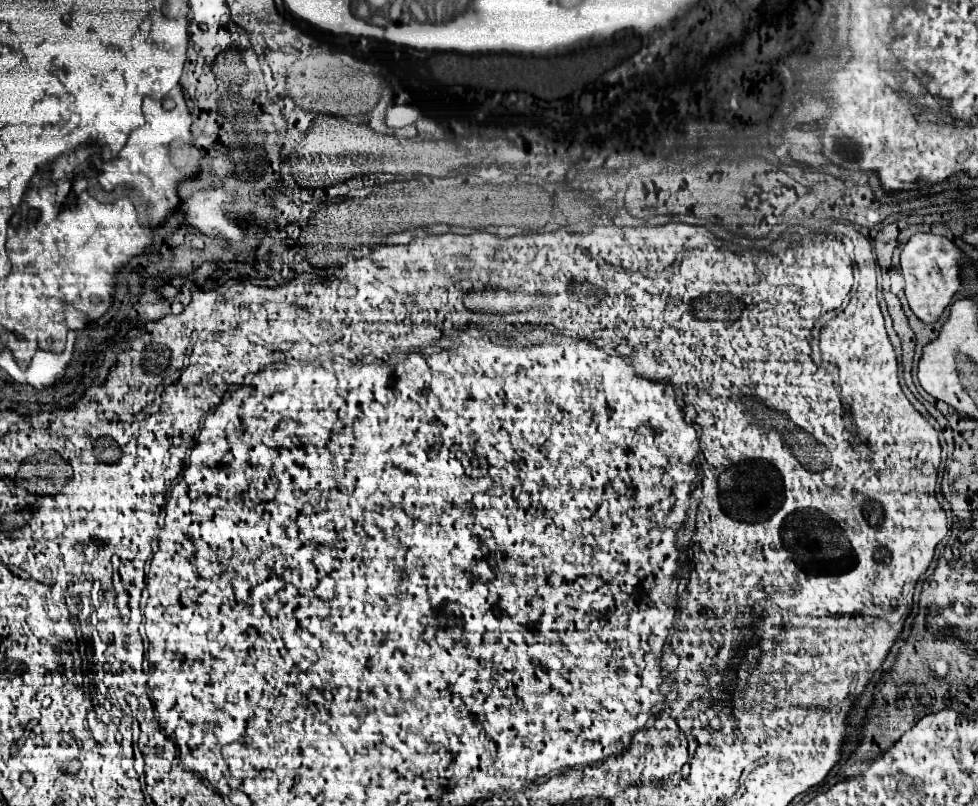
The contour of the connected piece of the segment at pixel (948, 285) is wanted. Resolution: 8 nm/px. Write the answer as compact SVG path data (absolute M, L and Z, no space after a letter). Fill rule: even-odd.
M918 232L904 245L900 255L900 268L905 282L904 291L912 312L922 322L934 322L938 316L942 316L944 308L952 302L952 296L960 290L958 282L960 256L962 254L952 240L948 240L946 236L936 236L932 232Z

